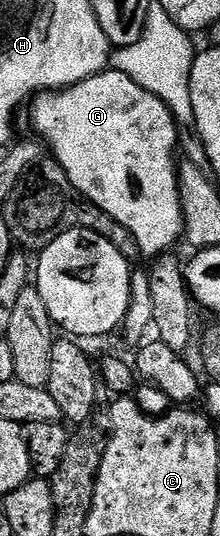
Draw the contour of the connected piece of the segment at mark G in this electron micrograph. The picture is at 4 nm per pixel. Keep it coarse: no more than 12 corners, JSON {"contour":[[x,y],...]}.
{"contour":[[105,70],[31,104],[33,133],[145,257],[184,231],[178,129]]}

